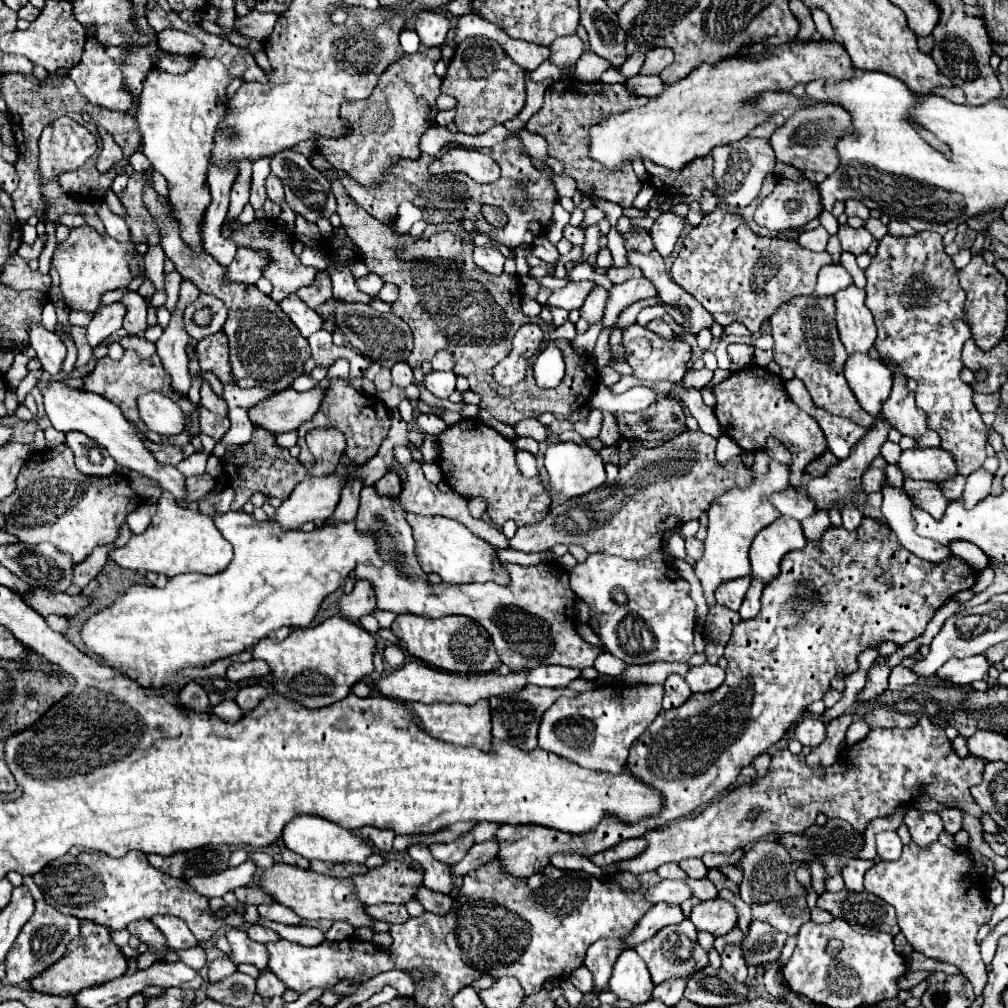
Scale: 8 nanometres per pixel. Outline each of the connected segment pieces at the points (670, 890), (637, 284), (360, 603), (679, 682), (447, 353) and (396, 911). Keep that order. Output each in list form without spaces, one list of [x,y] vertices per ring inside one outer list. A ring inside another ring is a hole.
[[[665,879],[659,885],[655,885],[653,889],[649,889],[645,893],[645,899],[649,899],[649,903],[673,903],[673,905],[681,905],[685,899],[689,899],[693,893],[687,887],[687,883],[683,881],[673,881],[673,879]]]
[[[645,277],[629,279],[629,281],[621,283],[621,285],[613,285],[613,289],[609,291],[605,315],[601,319],[603,329],[613,329],[617,325],[617,319],[623,313],[623,309],[633,305],[635,301],[645,299],[645,297],[655,297],[655,287]]]
[[[357,581],[353,591],[349,595],[343,595],[341,601],[341,613],[347,619],[359,619],[363,615],[373,613],[375,609],[375,591],[369,581]]]
[[[669,675],[667,681],[665,681],[665,695],[663,695],[663,709],[675,709],[675,707],[681,707],[691,695],[693,691],[689,689],[685,677],[681,675]]]
[[[441,349],[435,353],[435,357],[431,359],[433,363],[433,369],[439,369],[439,371],[453,371],[455,367],[455,359],[453,359],[453,351],[451,349]]]
[[[381,903],[367,906],[365,910],[377,921],[385,921],[385,923],[405,923],[409,919],[409,913],[403,904]]]

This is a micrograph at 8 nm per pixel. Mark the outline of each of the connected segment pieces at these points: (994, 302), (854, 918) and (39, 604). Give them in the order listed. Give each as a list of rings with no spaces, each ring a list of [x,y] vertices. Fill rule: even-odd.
[[[975,255],[967,267],[957,271],[957,275],[959,275],[959,285],[967,295],[963,309],[965,309],[967,325],[971,327],[971,337],[981,351],[989,351],[1001,341],[1005,325],[1007,325],[1007,311],[1005,311],[1007,309],[1007,297],[1005,297],[1007,279],[993,265],[987,265],[981,255]]]
[[[843,889],[837,893],[823,893],[819,901],[843,901],[843,919],[859,933],[899,933],[895,909],[869,891],[851,893]]]
[[[33,589],[33,595],[25,599],[29,607],[33,607],[43,617],[47,615],[61,615],[61,617],[73,617],[81,609],[91,605],[91,597],[87,595],[67,595],[67,593],[51,593],[51,591],[37,591]]]

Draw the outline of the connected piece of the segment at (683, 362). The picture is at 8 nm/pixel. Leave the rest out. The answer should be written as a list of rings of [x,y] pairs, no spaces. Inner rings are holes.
[[[637,323],[625,329],[623,345],[627,351],[627,363],[633,367],[635,377],[647,379],[647,381],[659,381],[659,379],[681,381],[687,371],[687,365],[691,361],[691,345],[685,343],[681,337],[665,339],[661,335],[651,333],[647,327],[637,325]]]

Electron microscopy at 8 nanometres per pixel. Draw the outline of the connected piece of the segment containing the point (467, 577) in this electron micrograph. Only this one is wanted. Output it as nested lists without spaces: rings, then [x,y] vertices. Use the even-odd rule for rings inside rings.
[[[407,513],[409,525],[413,529],[415,539],[415,555],[425,573],[437,573],[443,583],[485,583],[493,581],[497,585],[509,585],[511,579],[503,569],[497,549],[483,541],[481,537],[473,535],[465,525],[455,519],[447,519],[441,515],[413,515]]]

